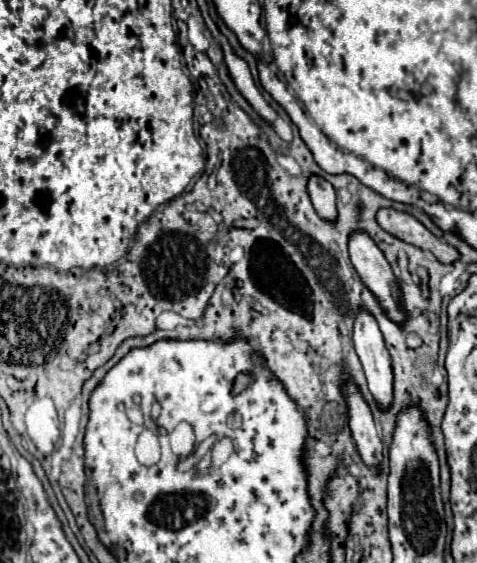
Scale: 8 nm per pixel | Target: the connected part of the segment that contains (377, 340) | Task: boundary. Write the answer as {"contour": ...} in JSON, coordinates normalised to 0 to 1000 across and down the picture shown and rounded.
{"contour":[[[755,552],[742,570],[742,616],[759,641],[771,691],[788,719],[809,730],[822,723],[826,663],[818,648],[818,627],[805,613],[801,591],[776,556]]]}

